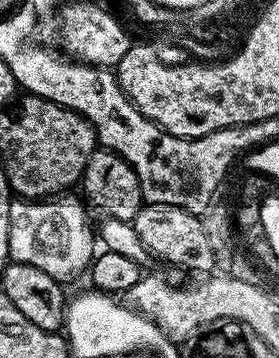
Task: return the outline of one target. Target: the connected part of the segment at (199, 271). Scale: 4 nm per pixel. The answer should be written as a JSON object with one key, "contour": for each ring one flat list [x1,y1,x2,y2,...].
{"contour":[[170,204,141,205,131,225,153,259,161,258,172,266,181,266,184,270,193,270,196,276,208,276,216,270,214,248,210,248,210,239,206,237,204,219,199,213,183,210]]}

